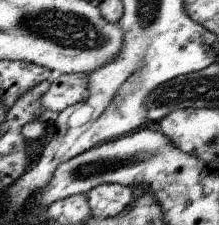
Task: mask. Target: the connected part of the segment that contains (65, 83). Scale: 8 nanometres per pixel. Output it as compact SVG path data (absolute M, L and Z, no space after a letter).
M55 74L48 91L40 98L42 107L54 113L60 113L65 107L84 101L89 96L87 90L87 75Z

